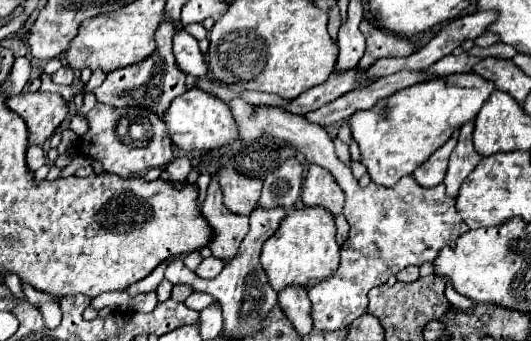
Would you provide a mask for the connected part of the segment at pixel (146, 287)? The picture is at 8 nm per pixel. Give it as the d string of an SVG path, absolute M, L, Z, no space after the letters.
M164 260L162 264L158 264L146 278L142 278L142 280L136 282L136 284L132 284L126 292L128 292L130 296L136 296L136 294L144 294L144 292L156 290L156 286L164 280L164 270L166 270L166 266L168 266L168 260Z

